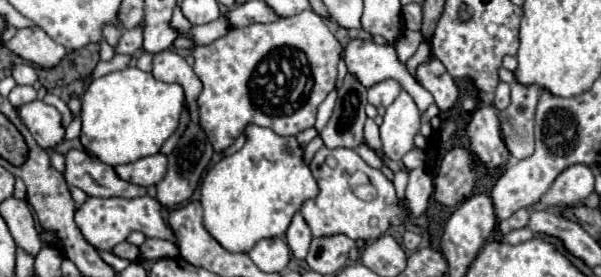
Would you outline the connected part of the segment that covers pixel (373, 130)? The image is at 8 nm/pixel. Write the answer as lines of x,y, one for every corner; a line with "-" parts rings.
371,118
365,122
365,144
367,144
371,150
375,150
381,160
385,160
383,150
381,150
381,140
379,140
379,126
377,126
375,120
371,120

